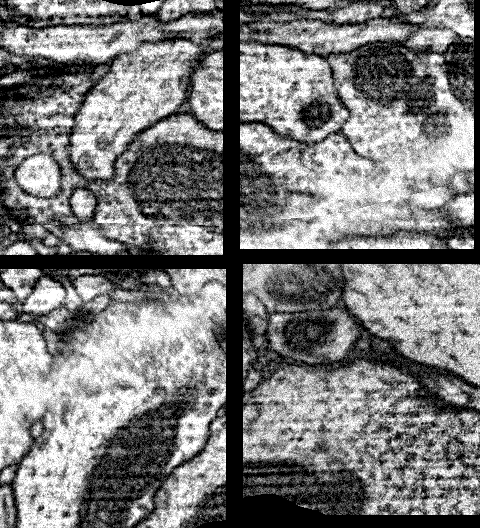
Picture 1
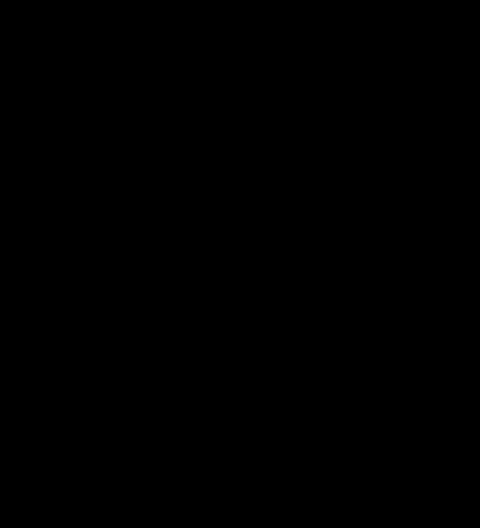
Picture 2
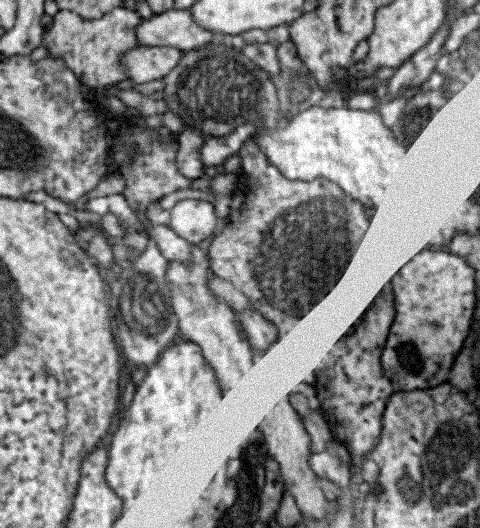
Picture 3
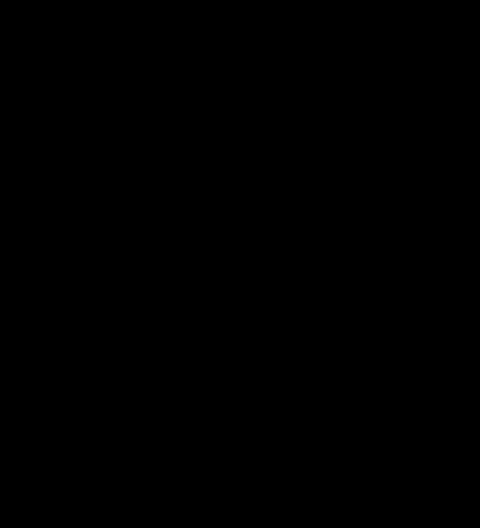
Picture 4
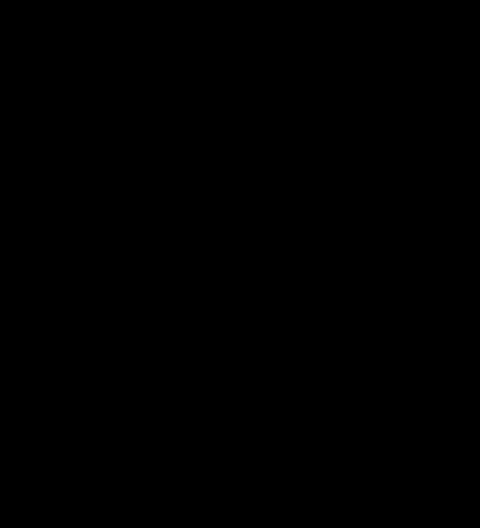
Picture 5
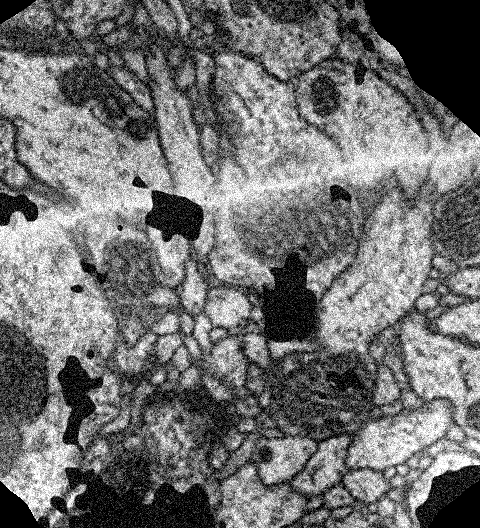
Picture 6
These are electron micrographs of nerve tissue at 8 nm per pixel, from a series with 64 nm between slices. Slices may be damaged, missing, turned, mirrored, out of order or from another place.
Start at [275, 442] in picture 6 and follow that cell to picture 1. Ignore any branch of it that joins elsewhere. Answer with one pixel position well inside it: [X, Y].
[47, 293]

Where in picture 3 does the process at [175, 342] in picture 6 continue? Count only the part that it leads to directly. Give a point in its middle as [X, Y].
[110, 222]

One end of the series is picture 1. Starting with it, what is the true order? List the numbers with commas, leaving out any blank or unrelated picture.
1, 3, 6

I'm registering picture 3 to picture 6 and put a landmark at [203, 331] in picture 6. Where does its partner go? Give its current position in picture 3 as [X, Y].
[159, 212]

